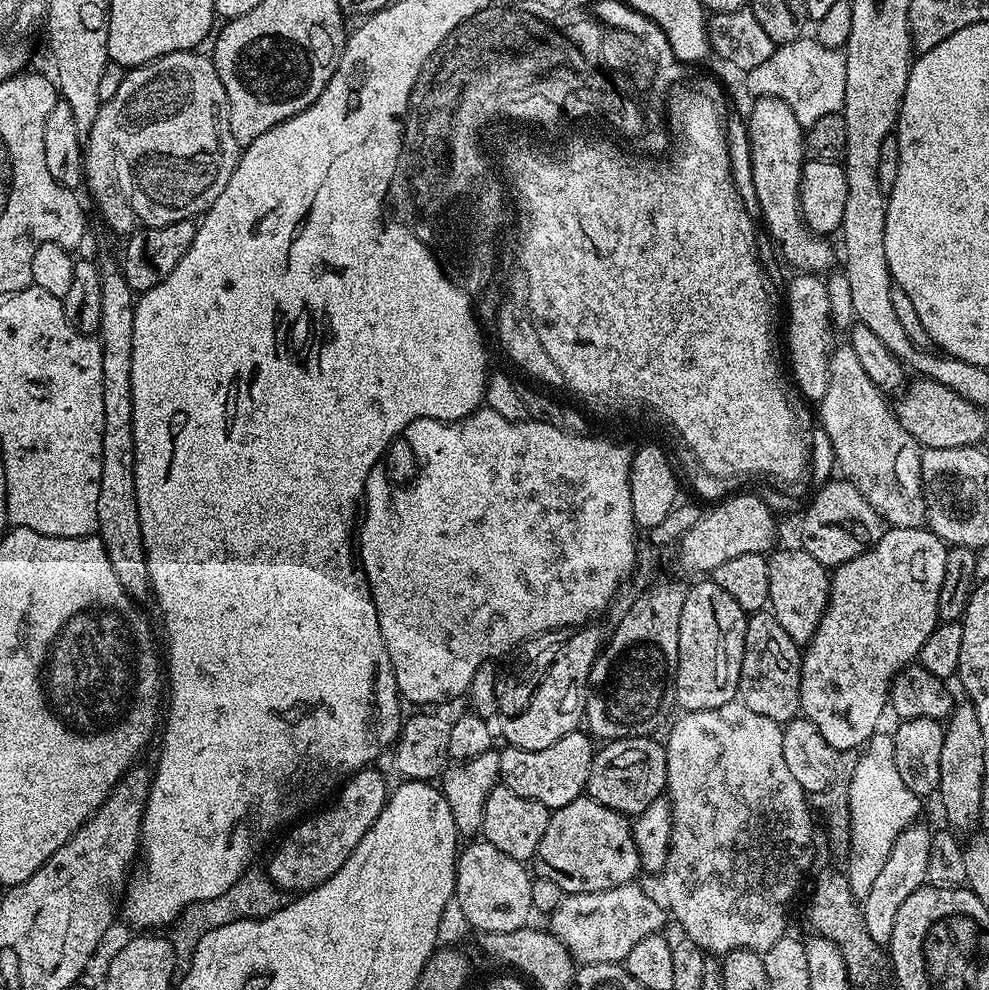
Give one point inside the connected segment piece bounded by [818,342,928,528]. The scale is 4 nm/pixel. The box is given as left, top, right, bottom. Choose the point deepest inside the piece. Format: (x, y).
(879, 457)

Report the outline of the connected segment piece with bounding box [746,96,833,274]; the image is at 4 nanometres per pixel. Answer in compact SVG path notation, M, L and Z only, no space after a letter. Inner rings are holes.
M762 96L755 103L752 113L748 112L746 119L750 162L753 163L753 182L760 203L760 216L768 227L767 235L778 245L779 255L787 263L789 260L796 270L813 274L827 273L833 267L829 241L809 232L800 216L800 179L806 159L806 130L798 122L794 110L790 110L790 106L778 97Z

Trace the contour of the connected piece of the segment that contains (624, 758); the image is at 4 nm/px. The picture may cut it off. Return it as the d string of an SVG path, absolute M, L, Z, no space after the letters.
M631 736L621 740L610 740L595 753L590 766L590 778L586 795L610 810L618 810L624 816L634 818L650 806L650 802L661 799L668 786L668 749L652 736Z

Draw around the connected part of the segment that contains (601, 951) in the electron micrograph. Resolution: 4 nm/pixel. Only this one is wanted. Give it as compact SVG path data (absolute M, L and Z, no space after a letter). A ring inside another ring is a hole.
M633 882L605 892L573 892L565 895L564 901L550 913L552 935L564 943L577 965L619 964L642 938L655 936L663 929L660 927L666 912L661 901L638 885Z

